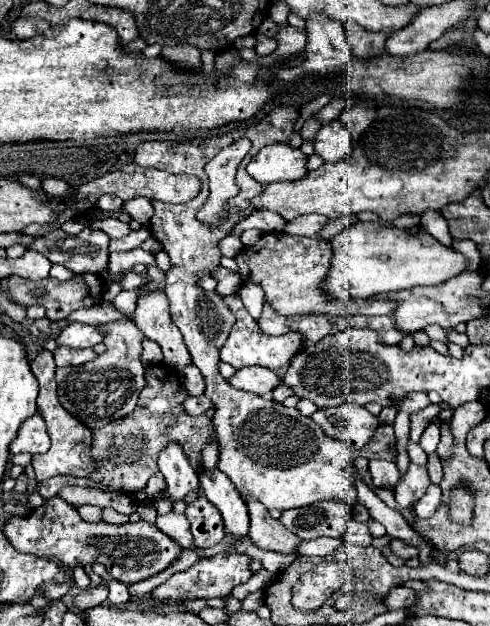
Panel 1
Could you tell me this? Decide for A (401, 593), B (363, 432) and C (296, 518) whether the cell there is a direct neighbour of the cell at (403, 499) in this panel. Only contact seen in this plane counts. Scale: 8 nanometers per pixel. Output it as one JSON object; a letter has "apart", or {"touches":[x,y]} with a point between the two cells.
{"A":"apart","B":"apart","C":"apart"}

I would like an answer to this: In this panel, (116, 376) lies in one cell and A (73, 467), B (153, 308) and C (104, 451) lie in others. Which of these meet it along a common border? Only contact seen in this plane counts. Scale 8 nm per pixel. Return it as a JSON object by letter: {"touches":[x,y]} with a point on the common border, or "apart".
{"A":{"touches":[64,407]},"B":{"touches":[138,327]},"C":{"touches":[133,408]}}

